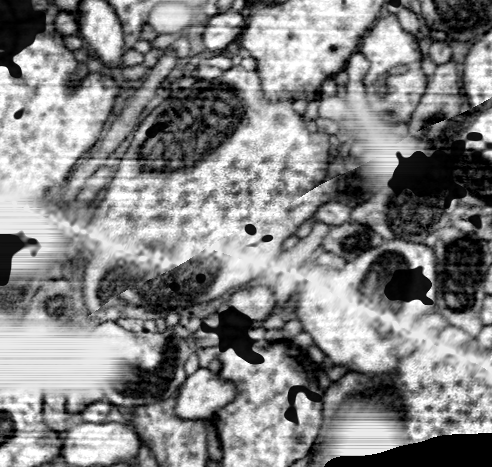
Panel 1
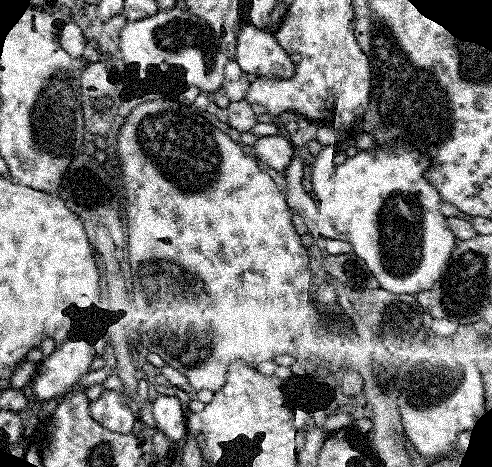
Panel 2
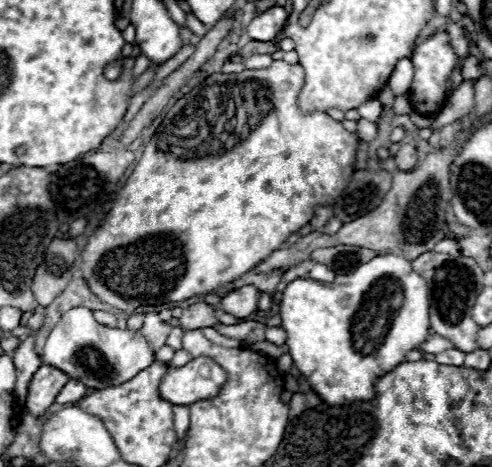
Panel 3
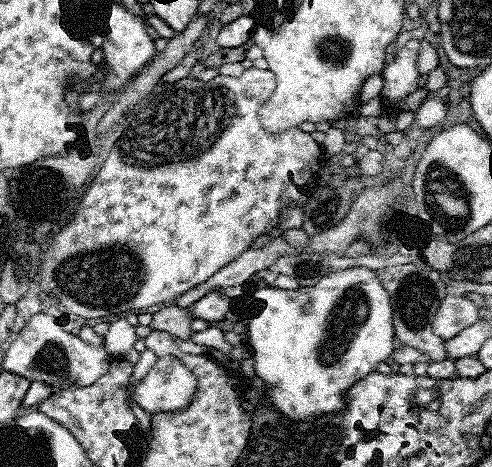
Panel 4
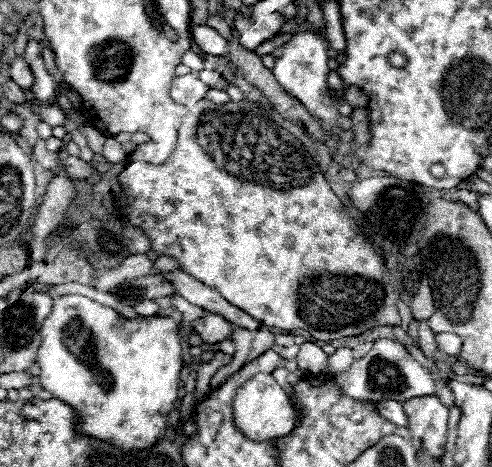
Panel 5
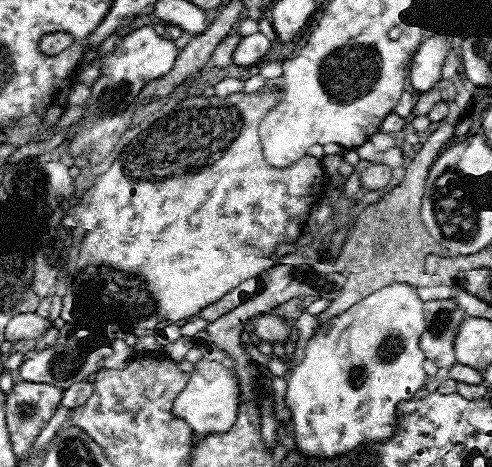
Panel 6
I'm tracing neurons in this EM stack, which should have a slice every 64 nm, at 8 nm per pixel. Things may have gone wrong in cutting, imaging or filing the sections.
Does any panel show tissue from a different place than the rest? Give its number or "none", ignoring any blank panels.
none

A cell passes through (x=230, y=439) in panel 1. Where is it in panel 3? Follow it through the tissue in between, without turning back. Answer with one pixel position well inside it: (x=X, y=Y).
(x=232, y=433)

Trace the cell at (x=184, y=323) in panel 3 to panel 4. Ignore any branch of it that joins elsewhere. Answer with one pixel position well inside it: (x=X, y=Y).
(x=177, y=321)

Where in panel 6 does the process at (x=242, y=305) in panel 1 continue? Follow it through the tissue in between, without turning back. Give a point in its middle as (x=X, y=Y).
(x=270, y=328)

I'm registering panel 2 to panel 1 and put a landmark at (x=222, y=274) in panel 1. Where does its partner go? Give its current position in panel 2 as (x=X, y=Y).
(x=229, y=163)

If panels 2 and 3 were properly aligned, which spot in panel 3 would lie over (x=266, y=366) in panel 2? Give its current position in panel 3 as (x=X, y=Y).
(x=334, y=111)

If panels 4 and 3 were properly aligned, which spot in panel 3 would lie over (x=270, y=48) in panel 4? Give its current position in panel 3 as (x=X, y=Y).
(x=301, y=39)

